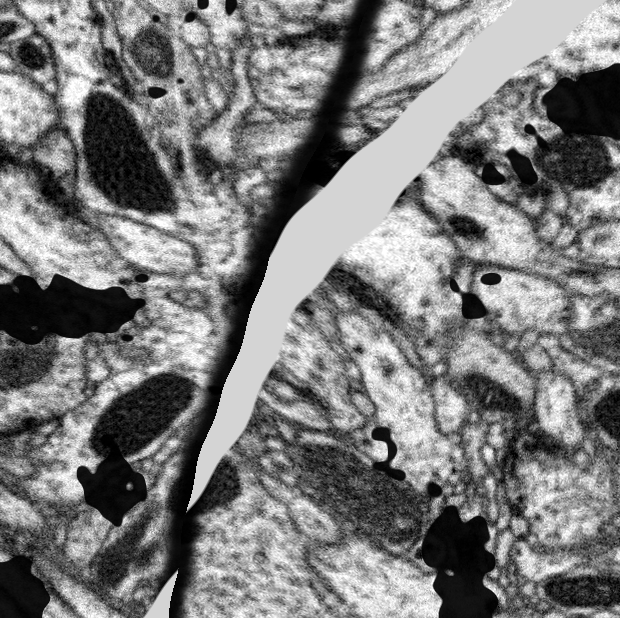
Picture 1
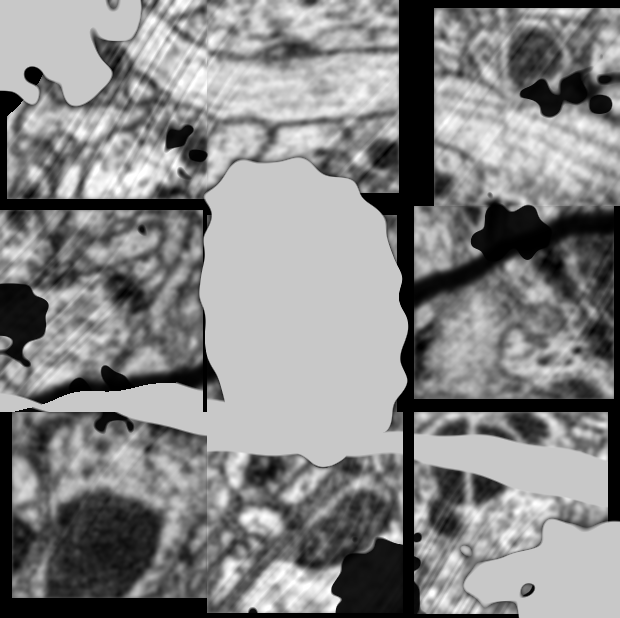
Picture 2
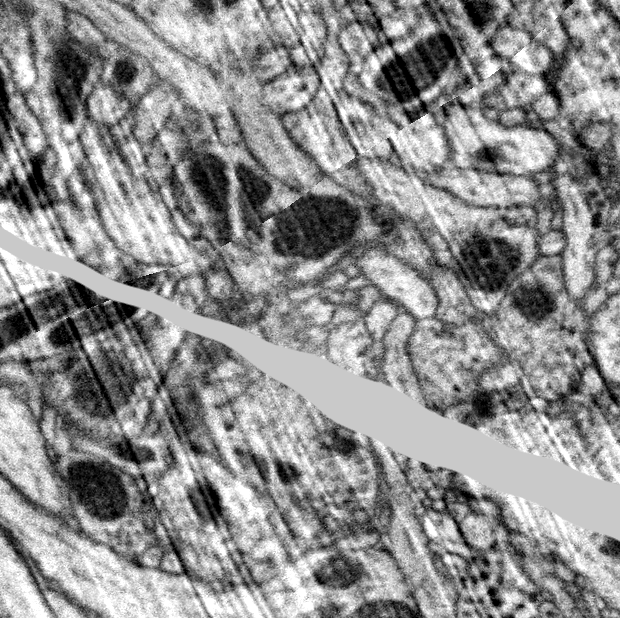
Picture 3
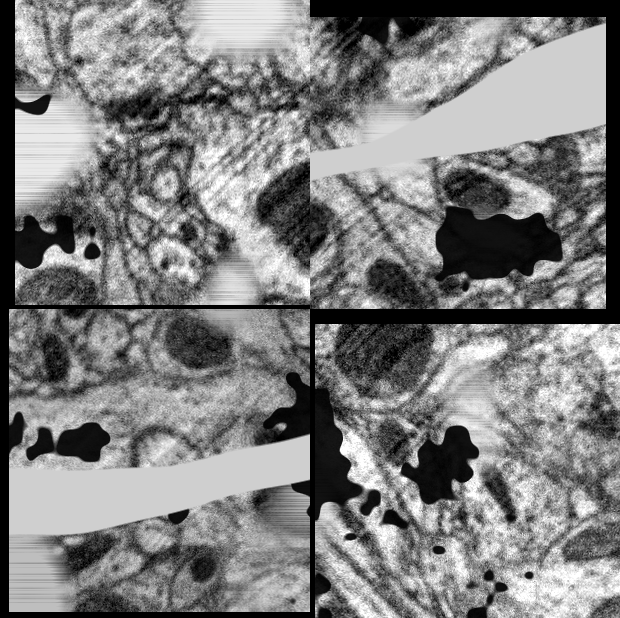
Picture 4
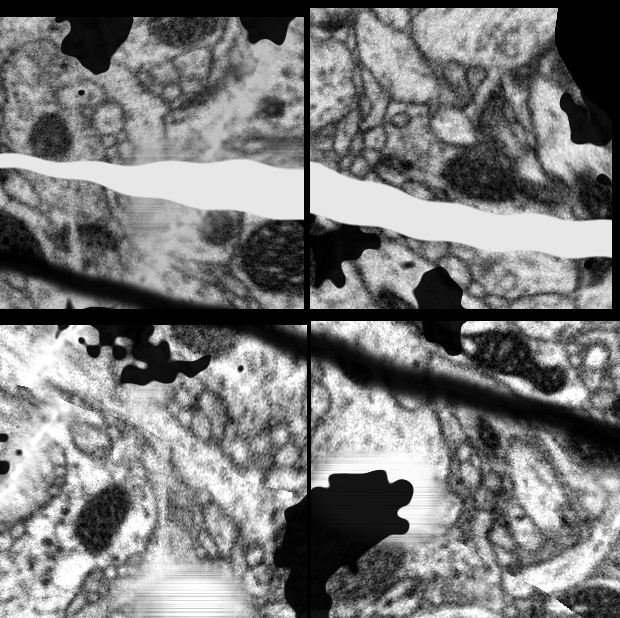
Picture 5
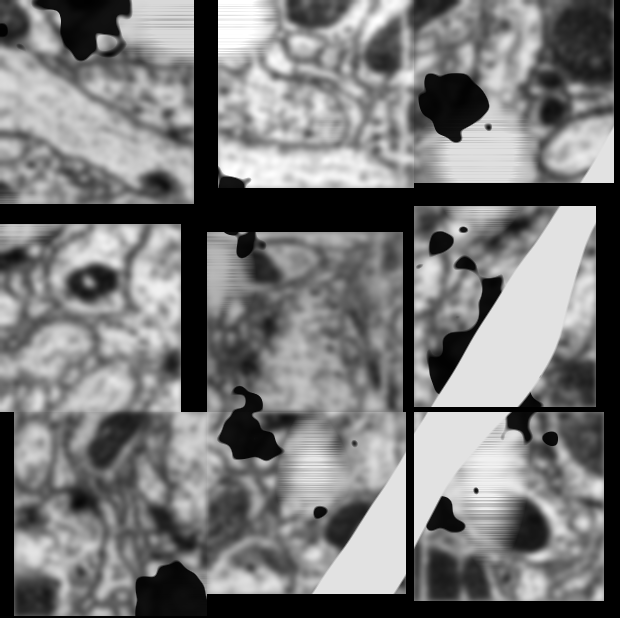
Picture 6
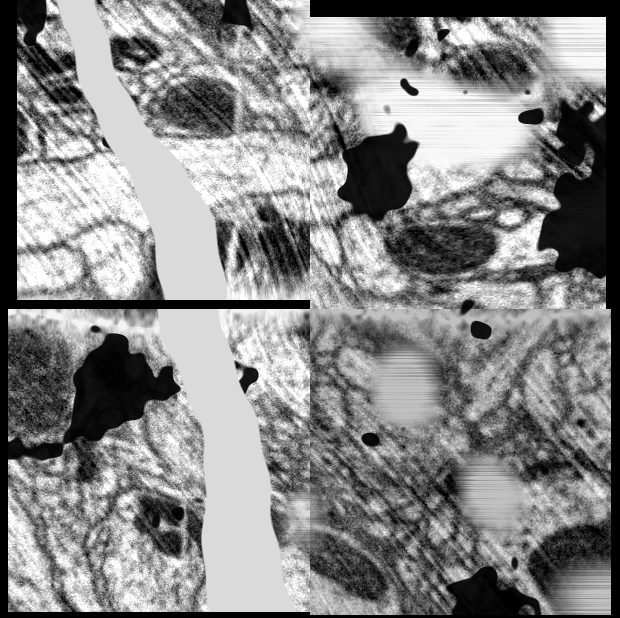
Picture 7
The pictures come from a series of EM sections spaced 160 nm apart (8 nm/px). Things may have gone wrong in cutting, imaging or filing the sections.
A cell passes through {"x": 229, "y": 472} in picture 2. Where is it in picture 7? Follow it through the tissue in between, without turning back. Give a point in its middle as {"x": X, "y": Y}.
{"x": 442, "y": 526}

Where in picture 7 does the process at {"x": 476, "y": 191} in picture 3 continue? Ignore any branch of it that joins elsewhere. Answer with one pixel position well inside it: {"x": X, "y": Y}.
{"x": 512, "y": 302}

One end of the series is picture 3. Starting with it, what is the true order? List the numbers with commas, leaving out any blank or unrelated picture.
3, 4, 7, 2, 6, 1, 5

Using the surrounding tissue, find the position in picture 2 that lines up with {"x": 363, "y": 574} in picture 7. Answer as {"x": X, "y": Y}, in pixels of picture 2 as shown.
{"x": 335, "y": 537}

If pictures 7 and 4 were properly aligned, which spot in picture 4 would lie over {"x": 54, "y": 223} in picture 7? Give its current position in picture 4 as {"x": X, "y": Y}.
{"x": 113, "y": 448}

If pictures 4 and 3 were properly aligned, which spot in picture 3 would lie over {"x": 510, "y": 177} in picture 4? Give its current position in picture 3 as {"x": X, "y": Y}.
{"x": 543, "y": 126}

